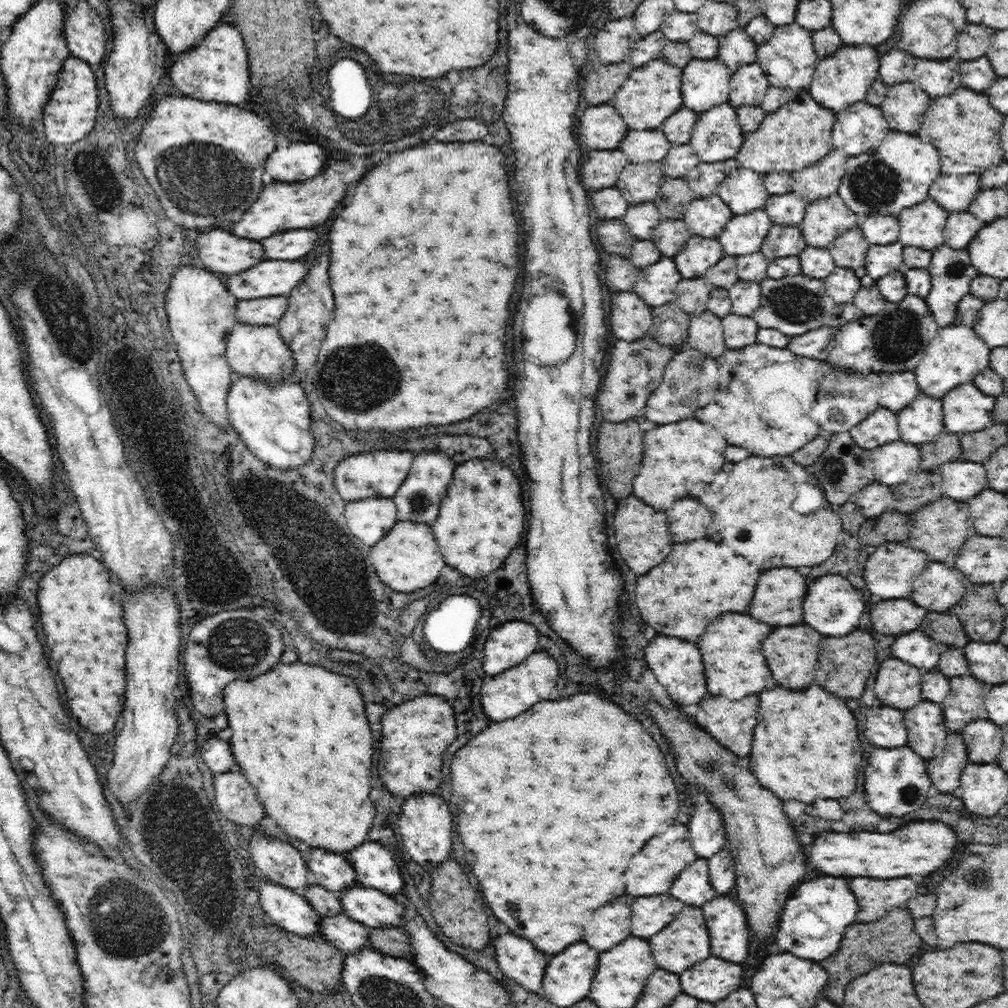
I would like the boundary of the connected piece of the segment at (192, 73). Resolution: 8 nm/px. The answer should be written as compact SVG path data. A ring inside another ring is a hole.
M218 23L194 48L179 54L170 76L176 92L208 103L244 104L254 99L250 94L250 71L247 48L241 29L234 23Z

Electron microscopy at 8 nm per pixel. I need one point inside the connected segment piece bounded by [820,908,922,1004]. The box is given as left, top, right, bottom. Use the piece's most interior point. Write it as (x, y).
(892, 939)

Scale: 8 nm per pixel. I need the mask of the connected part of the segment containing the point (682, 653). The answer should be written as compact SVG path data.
M658 636L656 642L652 642L652 646L646 648L646 662L648 662L657 681L666 687L666 692L674 704L680 706L698 704L708 694L704 666L702 666L702 654L694 642Z

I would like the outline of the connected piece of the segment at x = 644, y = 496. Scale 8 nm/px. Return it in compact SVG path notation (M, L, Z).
M682 420L676 424L656 426L644 436L644 460L642 460L642 470L634 480L634 494L646 504L650 504L654 510L668 510L676 500L692 498L694 494L698 494L696 498L700 498L710 488L710 482L714 480L716 472L722 470L724 450L726 450L726 440L722 440L722 434L702 424L700 420Z

